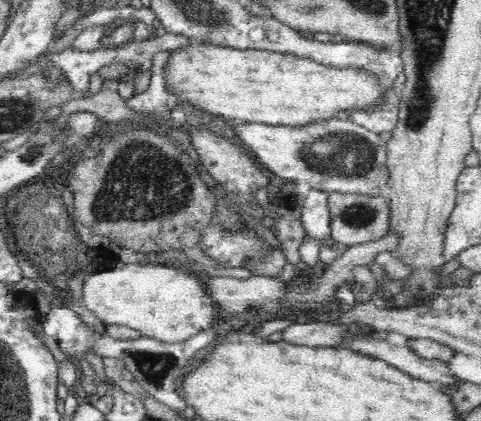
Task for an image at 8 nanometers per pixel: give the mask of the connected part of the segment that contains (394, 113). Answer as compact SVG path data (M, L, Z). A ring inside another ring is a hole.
M393 91L387 92L385 106L361 110L361 112L351 114L348 118L363 127L367 127L367 130L375 131L377 134L381 134L381 132L392 133L399 120L399 101L399 95L393 93Z

